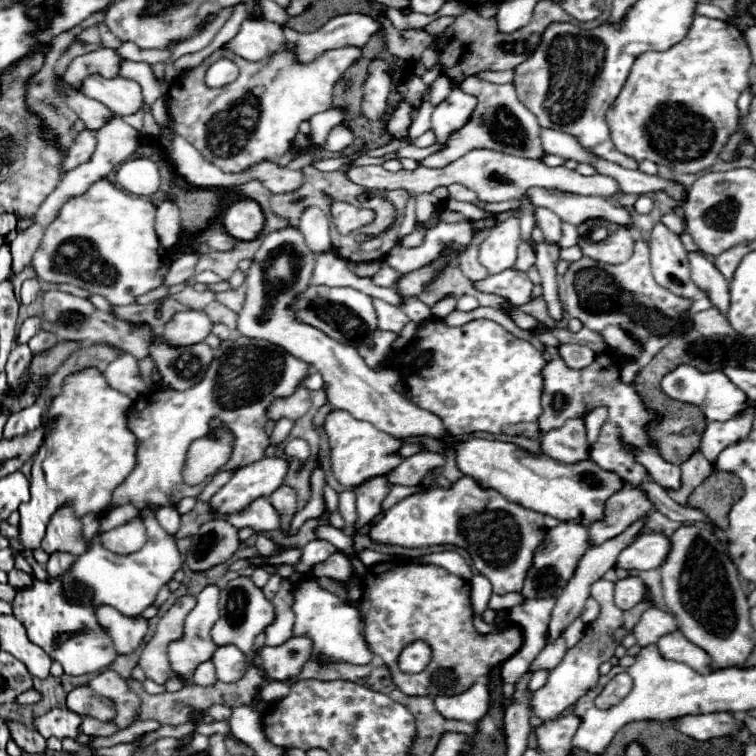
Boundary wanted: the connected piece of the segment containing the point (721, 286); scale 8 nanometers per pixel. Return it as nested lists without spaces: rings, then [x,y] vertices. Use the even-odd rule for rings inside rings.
[[[688,252],[688,260],[690,260],[690,266],[692,266],[694,284],[702,292],[708,294],[708,298],[714,304],[714,308],[718,308],[720,312],[726,312],[730,296],[728,296],[728,282],[724,280],[724,276],[700,252]]]

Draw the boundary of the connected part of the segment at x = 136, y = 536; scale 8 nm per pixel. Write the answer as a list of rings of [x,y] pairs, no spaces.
[[[132,520],[130,524],[124,524],[124,526],[118,526],[110,532],[104,532],[100,534],[100,544],[114,552],[114,554],[132,554],[136,550],[140,550],[146,542],[146,530],[144,530],[144,524],[142,520]]]

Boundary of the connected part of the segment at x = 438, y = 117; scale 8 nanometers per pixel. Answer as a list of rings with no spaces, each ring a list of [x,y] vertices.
[[[452,88],[446,100],[442,100],[438,106],[434,106],[432,112],[432,130],[436,132],[436,140],[446,140],[448,134],[456,128],[460,128],[470,112],[476,106],[476,98],[462,92],[460,88]]]

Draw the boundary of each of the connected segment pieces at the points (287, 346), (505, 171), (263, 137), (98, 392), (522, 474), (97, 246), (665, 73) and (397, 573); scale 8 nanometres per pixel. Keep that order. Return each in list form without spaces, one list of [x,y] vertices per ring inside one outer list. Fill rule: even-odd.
[[[284,226],[280,230],[262,234],[262,244],[254,252],[250,268],[246,272],[246,302],[238,316],[238,332],[248,338],[260,338],[268,340],[270,344],[276,344],[284,348],[288,354],[296,356],[298,360],[304,360],[310,368],[318,370],[324,380],[324,392],[332,408],[340,408],[350,412],[352,418],[364,420],[374,424],[378,430],[398,436],[398,438],[410,438],[410,436],[434,436],[442,438],[446,434],[442,422],[438,416],[430,414],[428,410],[416,408],[404,394],[398,394],[392,390],[396,382],[402,380],[400,372],[396,368],[388,368],[382,372],[376,372],[364,364],[364,358],[356,352],[352,346],[344,346],[324,332],[320,328],[312,328],[310,324],[304,324],[296,318],[296,296],[304,292],[304,288],[310,286],[310,278],[314,272],[316,254],[308,252],[308,246],[304,244],[304,236],[300,236],[300,230],[294,226]],[[290,248],[292,252],[298,252],[300,256],[300,290],[286,290],[278,296],[264,296],[264,260],[270,256],[272,250]]]
[[[470,150],[462,158],[454,160],[452,164],[444,168],[426,168],[418,166],[416,170],[400,170],[400,172],[388,172],[382,166],[360,166],[360,172],[368,172],[372,180],[368,184],[360,184],[370,190],[394,190],[394,188],[404,188],[414,194],[422,192],[432,192],[438,186],[450,186],[454,182],[468,186],[478,194],[480,200],[484,202],[504,202],[512,198],[522,198],[524,190],[530,186],[540,186],[548,190],[562,190],[562,192],[576,192],[576,194],[598,194],[598,196],[610,196],[620,190],[616,180],[610,176],[582,176],[576,170],[568,170],[566,166],[550,168],[540,160],[528,160],[528,158],[518,158],[510,156],[504,152],[494,152],[494,150]]]
[[[354,46],[328,50],[310,64],[294,64],[286,50],[260,62],[246,62],[230,50],[216,50],[200,66],[178,76],[170,84],[168,106],[172,108],[174,130],[224,172],[242,172],[264,160],[276,160],[292,148],[302,120],[332,108],[332,88],[336,80],[342,76],[342,70],[358,58],[360,48]],[[216,54],[224,54],[240,66],[238,80],[224,88],[210,88],[204,84],[204,72],[216,62]]]
[[[94,366],[72,372],[64,378],[58,394],[50,400],[48,410],[44,412],[46,432],[44,432],[42,448],[34,456],[34,464],[32,464],[32,478],[30,478],[30,496],[32,498],[30,498],[30,502],[20,504],[20,508],[18,508],[20,538],[10,540],[14,552],[20,552],[22,548],[30,548],[30,550],[38,548],[50,516],[66,502],[74,504],[76,516],[84,516],[88,512],[102,514],[110,506],[112,490],[130,474],[130,470],[136,464],[136,438],[126,428],[126,414],[132,404],[134,402],[128,396],[124,396],[122,392],[108,386],[108,382],[104,380],[104,374]]]
[[[474,438],[456,448],[458,448],[456,460],[458,460],[458,468],[462,474],[476,478],[484,488],[498,490],[508,500],[512,500],[528,510],[548,514],[560,522],[576,520],[576,516],[586,516],[588,526],[594,524],[596,520],[600,520],[600,516],[604,516],[606,500],[612,494],[620,492],[624,486],[624,482],[620,480],[620,476],[616,472],[604,470],[598,464],[594,464],[592,460],[580,460],[580,464],[562,464],[566,468],[564,476],[546,478],[546,476],[536,474],[528,466],[528,460],[534,456],[528,456],[526,452],[518,450],[514,444]]]
[[[106,178],[98,180],[84,196],[64,202],[56,220],[46,228],[32,266],[42,282],[66,282],[100,294],[110,304],[132,304],[138,296],[160,288],[172,264],[154,232],[154,216],[156,206],[150,200],[132,196]]]
[[[696,16],[690,32],[680,44],[664,52],[644,52],[634,60],[626,84],[606,112],[614,146],[626,156],[632,156],[638,164],[650,160],[684,174],[698,174],[712,168],[724,144],[738,130],[736,100],[748,88],[750,64],[748,44],[734,22]]]
[[[390,560],[376,564],[366,570],[362,598],[358,602],[364,618],[364,638],[368,648],[384,660],[392,672],[396,686],[408,696],[456,696],[466,692],[478,678],[488,676],[498,664],[508,660],[522,646],[522,632],[514,624],[504,628],[494,628],[490,634],[480,634],[472,624],[472,604],[470,604],[470,584],[446,568],[420,564],[412,560]],[[412,640],[424,640],[432,648],[432,660],[424,672],[406,674],[398,668],[398,654]]]

